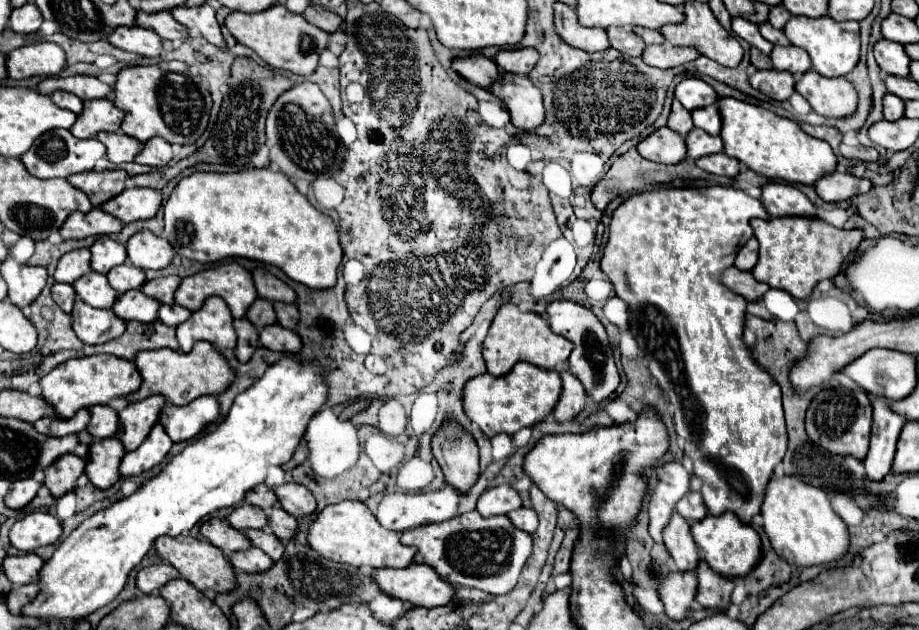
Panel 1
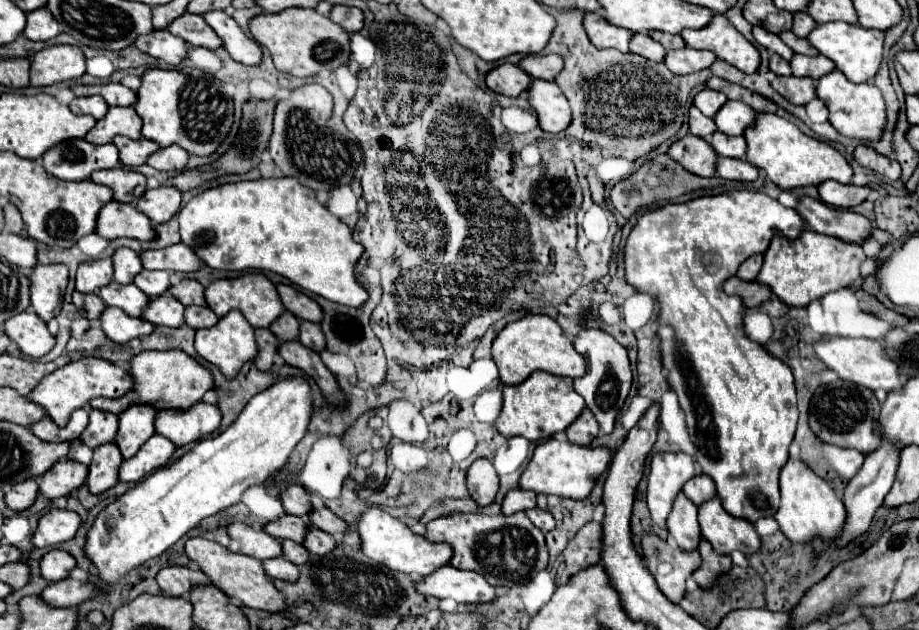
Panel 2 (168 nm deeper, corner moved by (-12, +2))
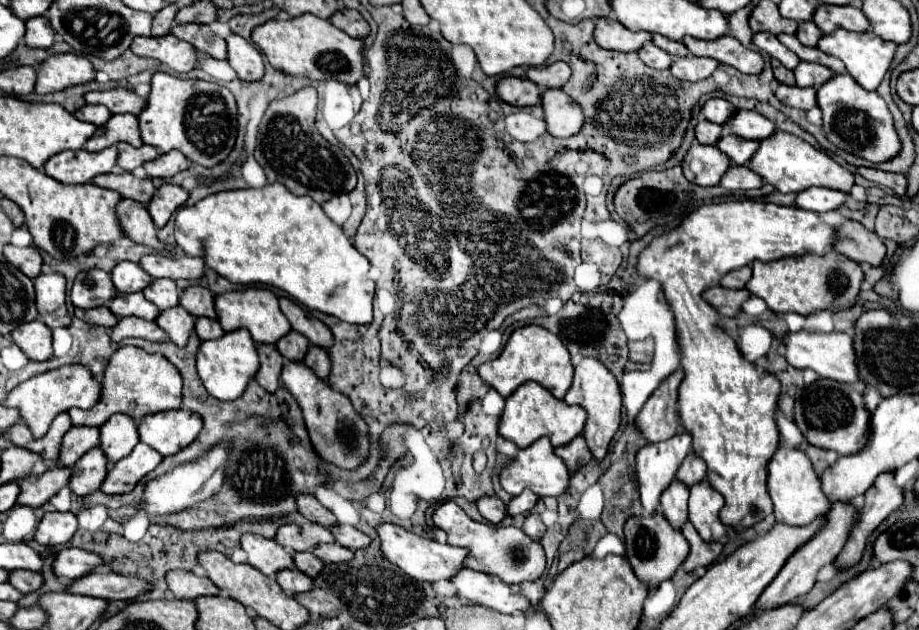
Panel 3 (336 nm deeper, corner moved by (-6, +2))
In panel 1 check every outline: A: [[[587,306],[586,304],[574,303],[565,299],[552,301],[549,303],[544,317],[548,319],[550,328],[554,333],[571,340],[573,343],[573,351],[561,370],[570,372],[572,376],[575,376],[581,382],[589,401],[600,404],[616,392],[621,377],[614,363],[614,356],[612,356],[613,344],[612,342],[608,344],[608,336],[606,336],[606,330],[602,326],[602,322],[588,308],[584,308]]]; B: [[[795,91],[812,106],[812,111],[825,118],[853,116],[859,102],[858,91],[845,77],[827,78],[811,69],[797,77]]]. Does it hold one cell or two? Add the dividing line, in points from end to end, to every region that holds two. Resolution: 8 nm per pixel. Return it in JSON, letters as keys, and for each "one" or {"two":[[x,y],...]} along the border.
{"A":"one","B":"one"}

